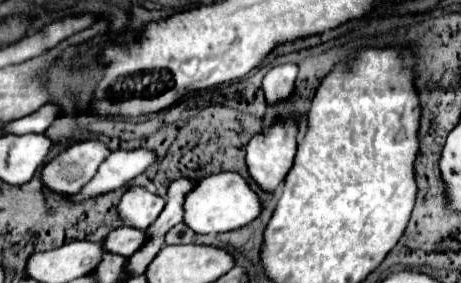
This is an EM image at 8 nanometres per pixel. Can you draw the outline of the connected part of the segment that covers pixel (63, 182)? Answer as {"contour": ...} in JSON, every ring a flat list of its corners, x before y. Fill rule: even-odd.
{"contour":[[96,140,74,144,42,166,42,186,58,194,74,194,94,176,108,154,110,150]]}

